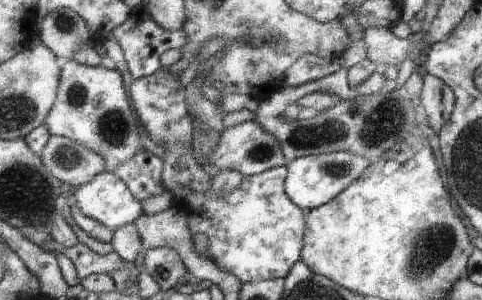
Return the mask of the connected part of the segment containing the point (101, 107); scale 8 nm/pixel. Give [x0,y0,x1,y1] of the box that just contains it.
[45,60,142,172]

